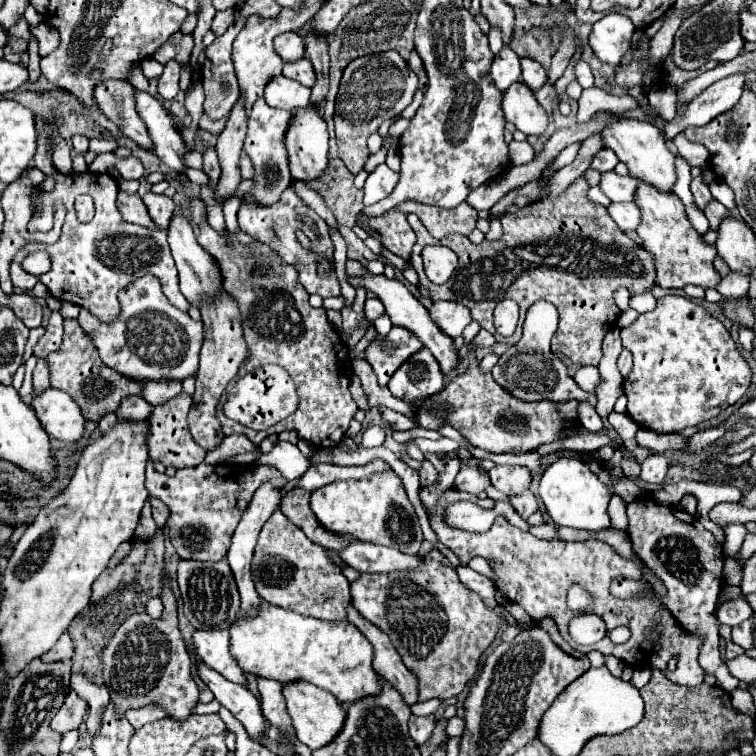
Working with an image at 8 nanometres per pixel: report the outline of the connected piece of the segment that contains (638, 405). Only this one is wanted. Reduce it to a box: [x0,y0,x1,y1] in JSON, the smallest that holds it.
[621,294,751,432]

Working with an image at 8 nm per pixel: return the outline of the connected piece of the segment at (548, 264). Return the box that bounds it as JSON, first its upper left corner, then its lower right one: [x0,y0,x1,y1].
[407,178,655,366]

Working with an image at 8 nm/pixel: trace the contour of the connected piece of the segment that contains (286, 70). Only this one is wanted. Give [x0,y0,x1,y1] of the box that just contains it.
[283,58,315,86]

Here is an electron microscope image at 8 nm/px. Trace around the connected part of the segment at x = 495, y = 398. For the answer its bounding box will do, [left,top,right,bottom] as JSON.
[413,362,577,454]

